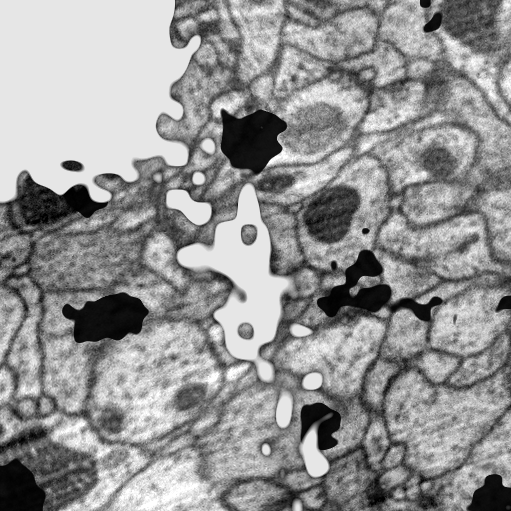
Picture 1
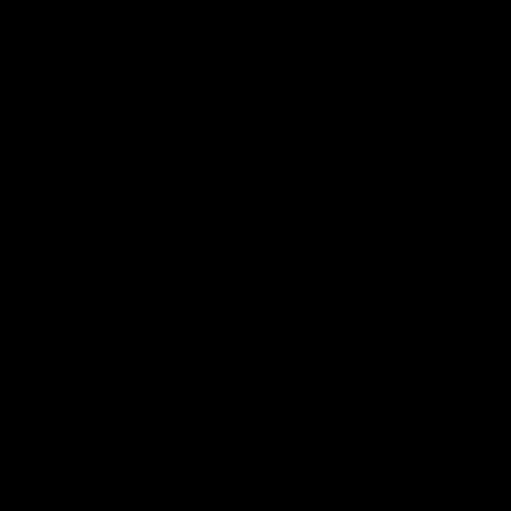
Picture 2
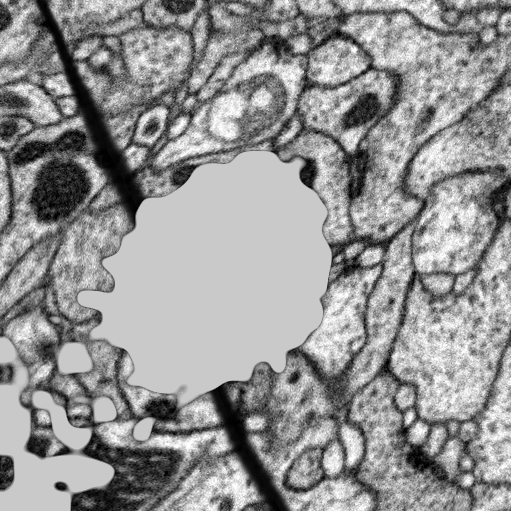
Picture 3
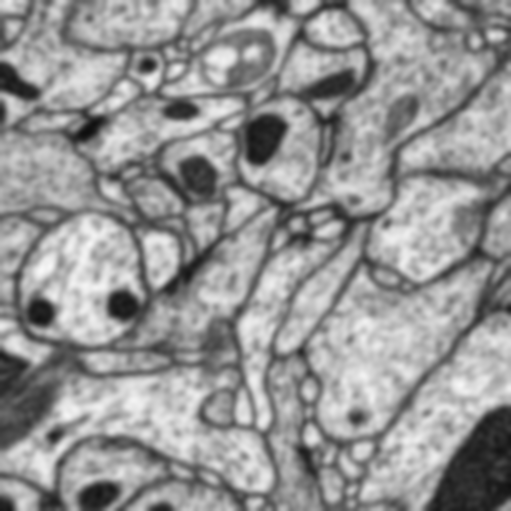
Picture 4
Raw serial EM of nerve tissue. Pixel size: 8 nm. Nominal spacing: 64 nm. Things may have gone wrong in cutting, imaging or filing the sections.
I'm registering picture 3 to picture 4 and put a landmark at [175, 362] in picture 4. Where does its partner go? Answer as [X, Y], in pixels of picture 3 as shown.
[257, 430]

